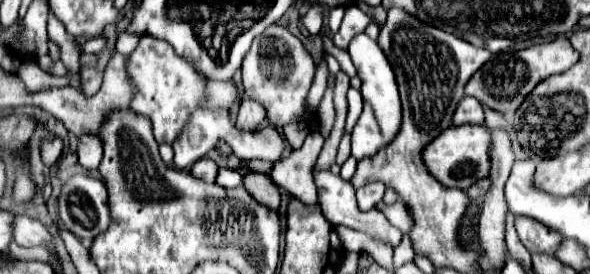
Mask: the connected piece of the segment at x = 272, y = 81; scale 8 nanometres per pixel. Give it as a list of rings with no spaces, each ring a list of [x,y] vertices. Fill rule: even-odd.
[[[270,25],[264,29],[262,35],[258,35],[252,41],[252,47],[244,55],[242,61],[244,95],[256,97],[256,101],[264,101],[270,123],[280,129],[304,113],[304,103],[314,79],[314,71],[316,71],[314,61],[300,43],[300,39],[292,35],[286,27]]]

